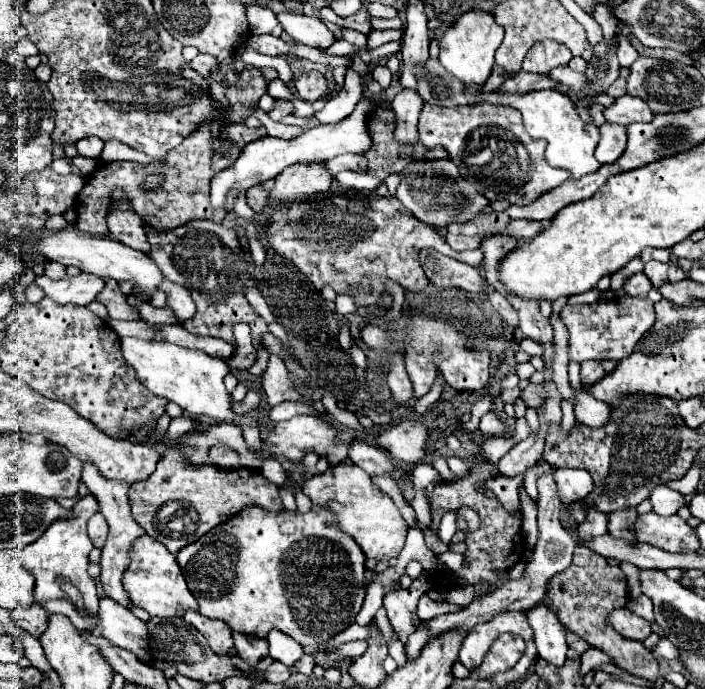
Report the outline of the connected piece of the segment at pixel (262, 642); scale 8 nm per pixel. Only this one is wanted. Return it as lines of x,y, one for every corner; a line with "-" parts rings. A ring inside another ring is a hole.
232,631
232,639
234,639
234,647
238,649
238,655
248,661
248,665
256,665
260,657
268,655
268,641
266,639
256,639
254,635
240,635
236,631

